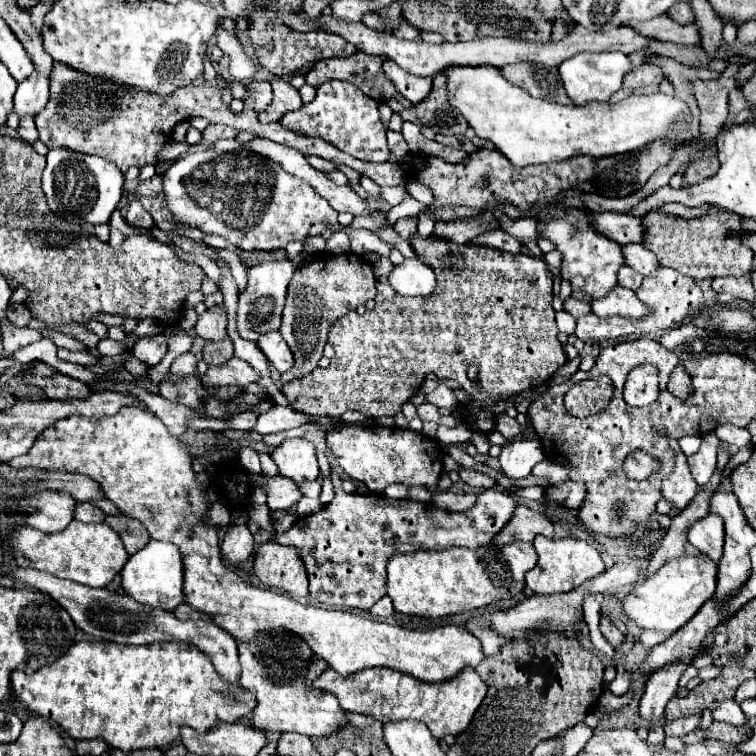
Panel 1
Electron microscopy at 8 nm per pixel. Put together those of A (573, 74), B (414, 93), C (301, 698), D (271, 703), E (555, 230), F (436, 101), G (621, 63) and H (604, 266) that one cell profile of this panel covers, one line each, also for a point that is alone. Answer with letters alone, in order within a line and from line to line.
A G
B
C D
E H
F

